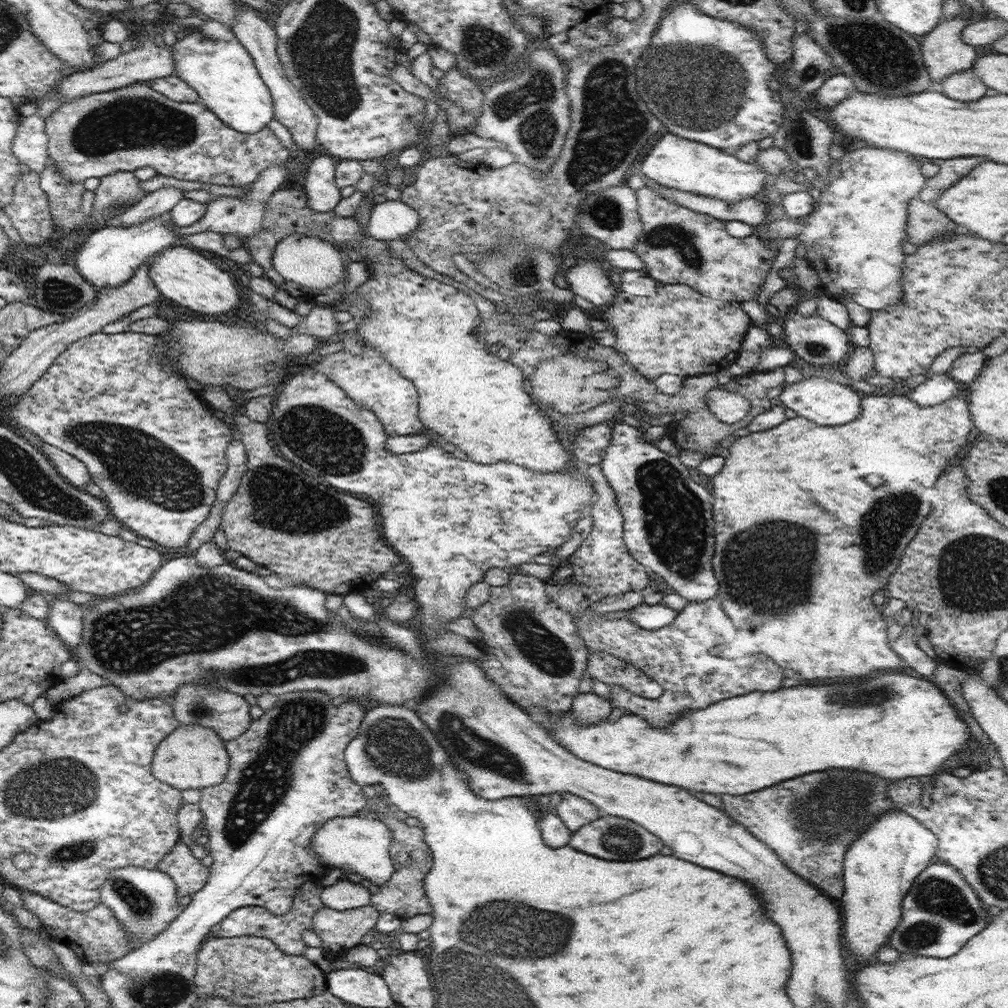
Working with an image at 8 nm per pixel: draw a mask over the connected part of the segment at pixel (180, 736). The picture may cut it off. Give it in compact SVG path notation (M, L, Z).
M200 724L180 725L164 740L154 752L151 764L152 774L160 782L178 790L198 790L220 784L228 774L229 754L225 741L218 732Z

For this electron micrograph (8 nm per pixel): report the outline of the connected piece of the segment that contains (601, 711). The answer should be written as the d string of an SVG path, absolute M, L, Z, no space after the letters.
M594 692L579 693L571 705L572 716L576 724L598 724L607 719L612 710L610 700Z

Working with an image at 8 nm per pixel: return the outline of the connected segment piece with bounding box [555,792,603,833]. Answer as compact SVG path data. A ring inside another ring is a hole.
M569 792L560 793L560 796L562 796L562 802L555 808L555 814L562 819L571 833L582 829L584 825L598 820L603 815L589 800Z

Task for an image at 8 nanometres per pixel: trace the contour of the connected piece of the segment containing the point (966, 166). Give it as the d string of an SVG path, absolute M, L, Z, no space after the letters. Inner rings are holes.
M968 156L946 159L939 165L939 171L927 177L926 185L920 190L919 198L927 203L936 202L945 189L957 184L964 176L972 171L974 165L987 160L982 156Z

